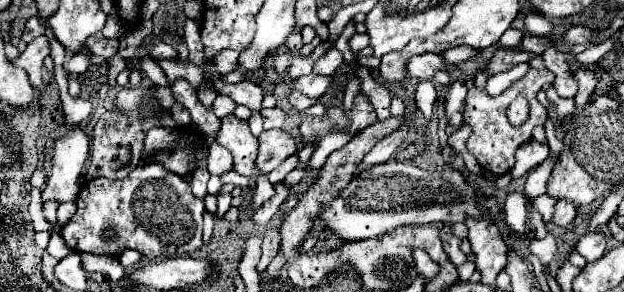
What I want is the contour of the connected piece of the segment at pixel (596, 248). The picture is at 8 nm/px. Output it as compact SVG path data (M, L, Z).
M592 233L592 235L584 235L578 245L576 251L586 259L586 263L594 263L594 259L600 259L606 251L606 237L604 233Z

